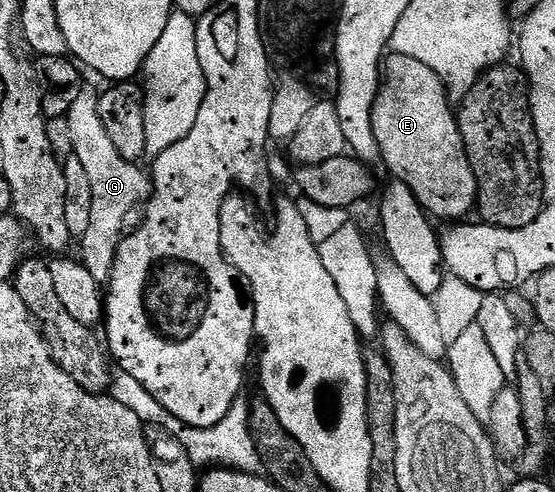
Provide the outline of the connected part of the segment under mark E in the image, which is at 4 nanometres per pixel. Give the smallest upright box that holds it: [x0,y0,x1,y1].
[372,53,478,224]

